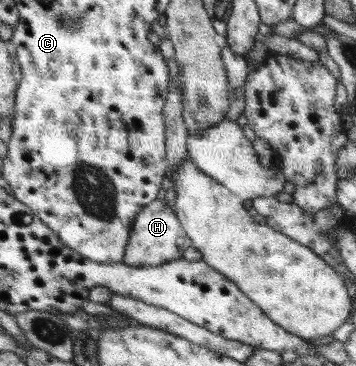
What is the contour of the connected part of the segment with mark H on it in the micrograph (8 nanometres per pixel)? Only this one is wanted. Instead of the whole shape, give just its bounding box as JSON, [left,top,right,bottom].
[122,199,190,267]

